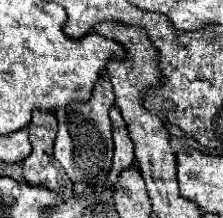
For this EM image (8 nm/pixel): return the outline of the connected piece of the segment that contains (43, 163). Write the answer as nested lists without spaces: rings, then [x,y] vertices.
[[[36,109],[32,113],[32,121],[28,125],[32,153],[24,159],[24,177],[30,185],[48,187],[50,191],[60,193],[62,199],[68,199],[72,197],[72,181],[52,157],[56,123],[58,121],[52,111]]]

